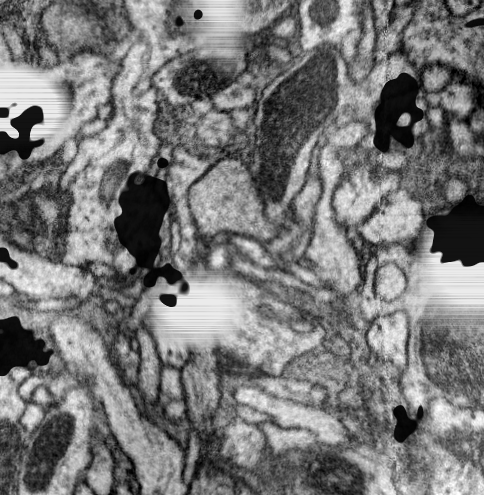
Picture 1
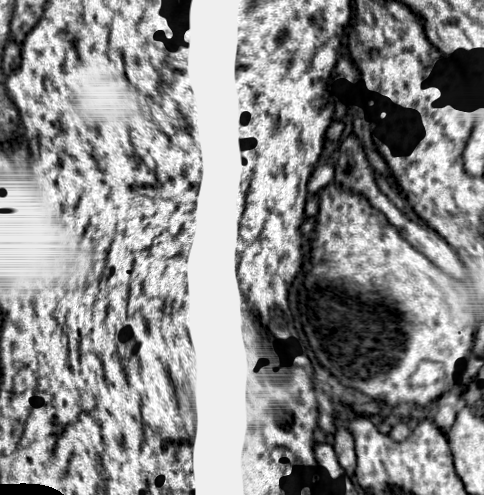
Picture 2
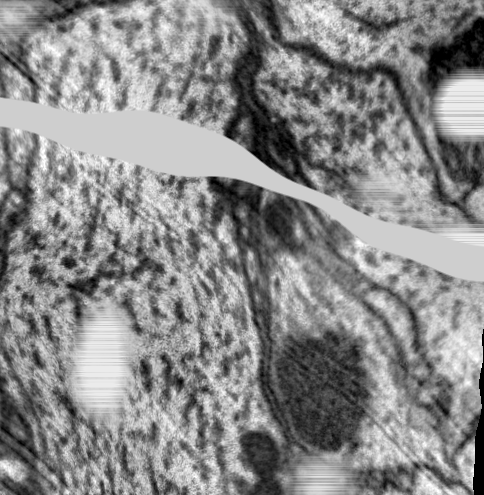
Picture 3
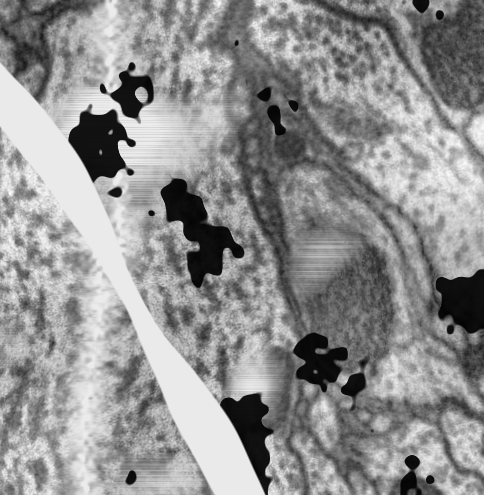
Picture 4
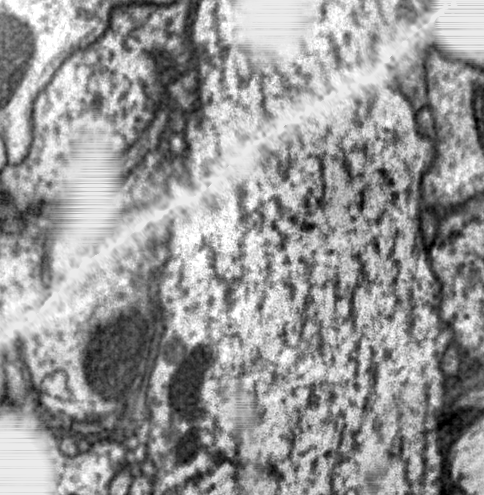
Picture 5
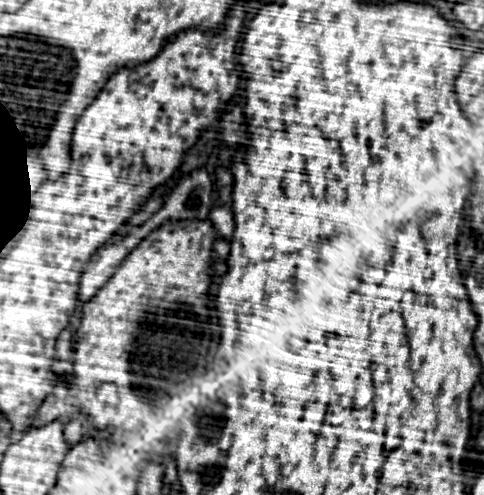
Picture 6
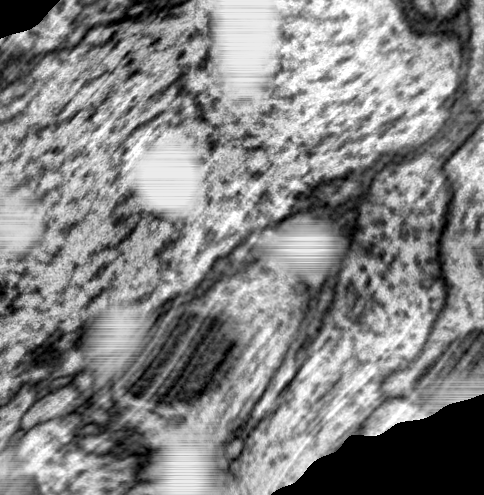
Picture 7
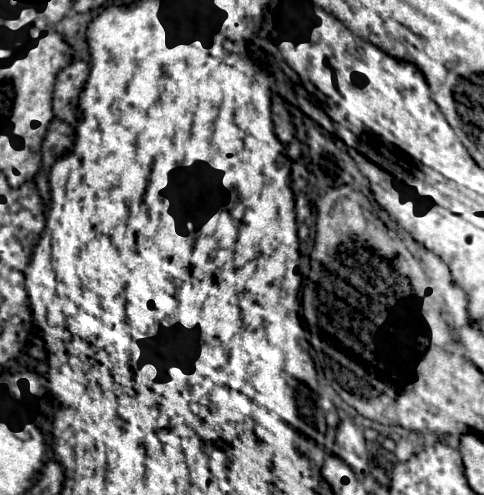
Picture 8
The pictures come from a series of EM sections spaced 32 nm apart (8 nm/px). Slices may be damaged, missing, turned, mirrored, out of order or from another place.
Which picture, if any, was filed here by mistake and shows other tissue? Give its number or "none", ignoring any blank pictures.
1

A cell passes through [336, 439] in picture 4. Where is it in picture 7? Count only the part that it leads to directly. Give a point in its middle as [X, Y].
[54, 405]

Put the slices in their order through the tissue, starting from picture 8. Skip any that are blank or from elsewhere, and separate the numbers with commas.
8, 4, 3, 7, 6, 2, 5

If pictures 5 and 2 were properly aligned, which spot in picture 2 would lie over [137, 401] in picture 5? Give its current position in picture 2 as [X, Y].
[326, 376]

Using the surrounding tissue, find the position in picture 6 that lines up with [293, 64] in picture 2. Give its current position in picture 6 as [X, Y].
[281, 120]

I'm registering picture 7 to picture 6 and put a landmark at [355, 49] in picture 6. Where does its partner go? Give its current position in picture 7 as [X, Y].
[376, 60]

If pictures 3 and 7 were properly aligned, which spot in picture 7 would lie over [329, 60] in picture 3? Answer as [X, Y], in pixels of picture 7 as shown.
[443, 222]

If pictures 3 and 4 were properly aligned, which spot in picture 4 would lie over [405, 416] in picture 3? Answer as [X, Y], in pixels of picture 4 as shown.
[422, 347]

